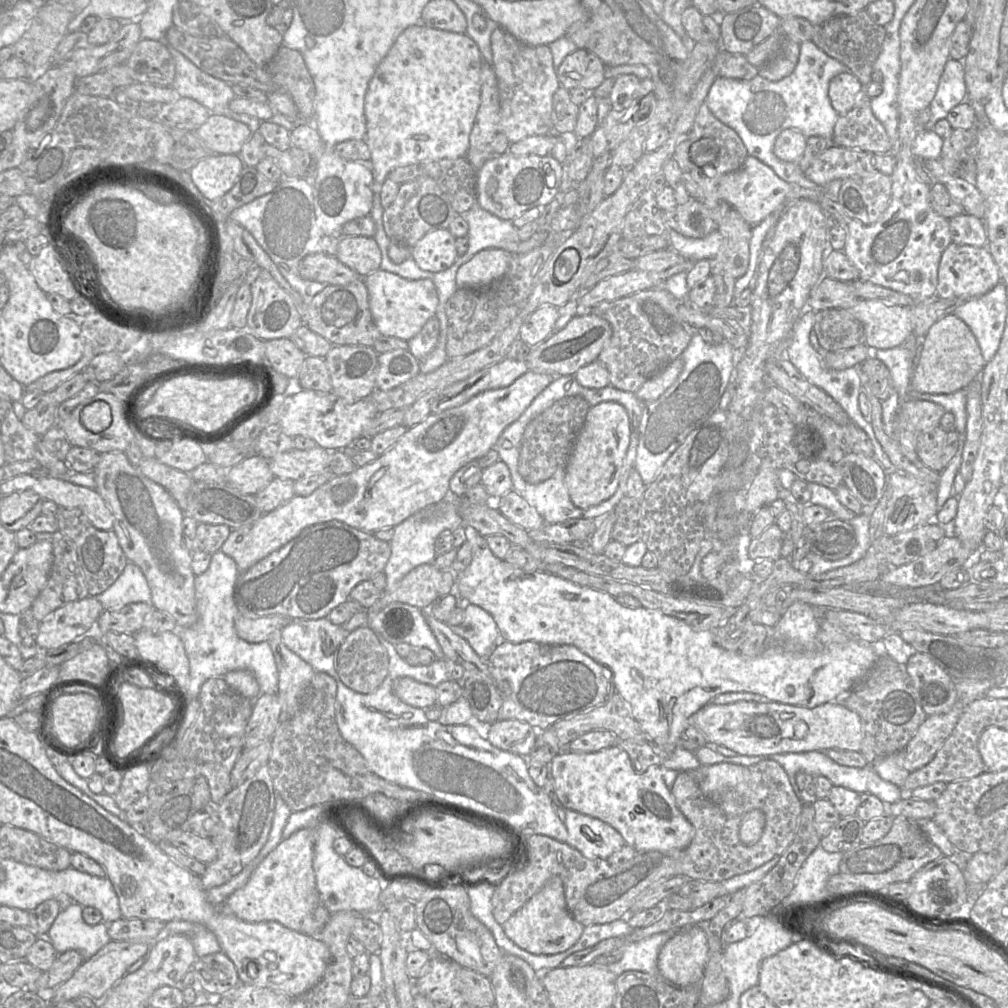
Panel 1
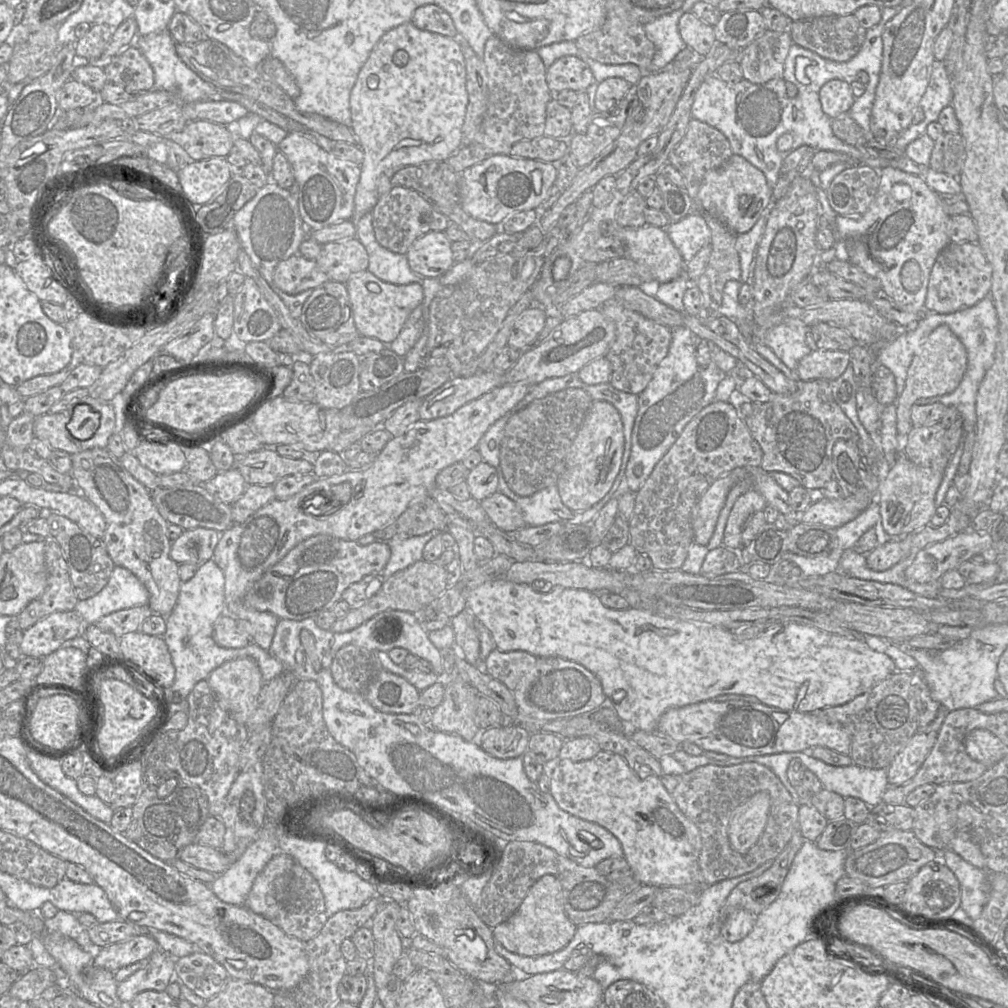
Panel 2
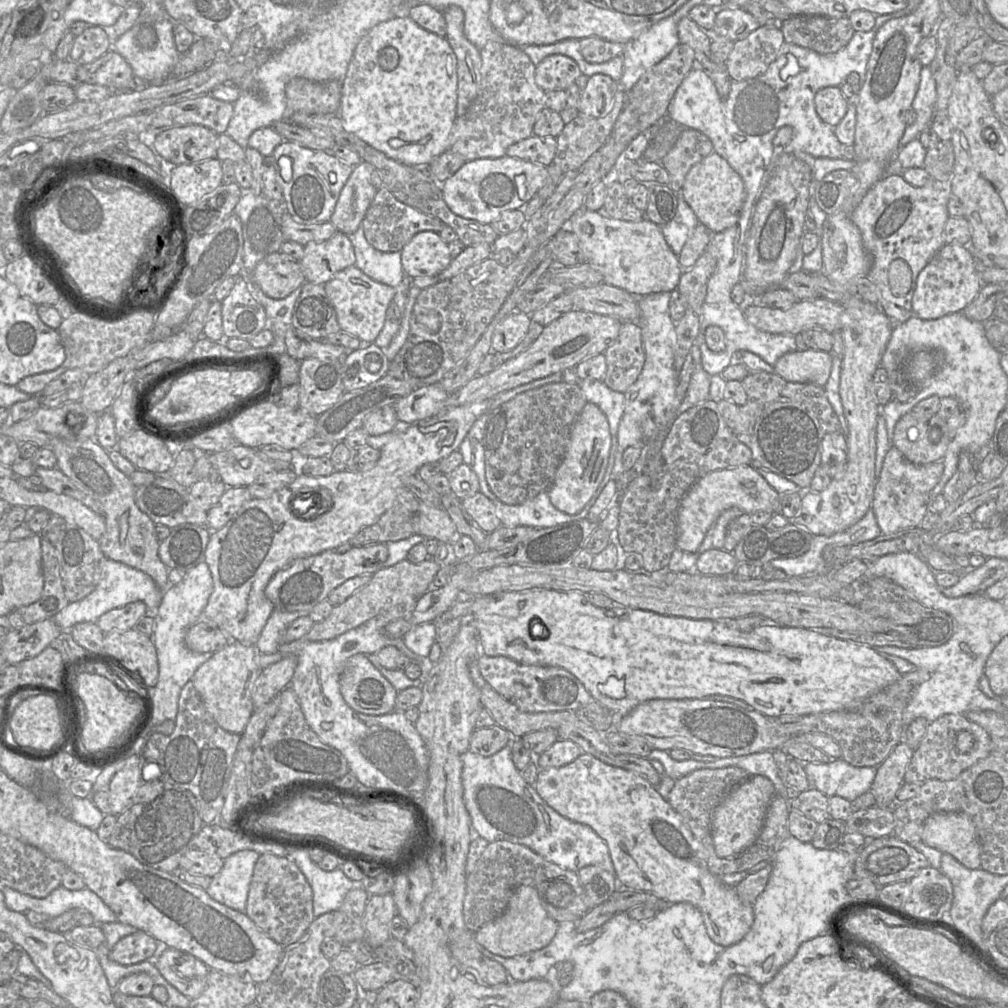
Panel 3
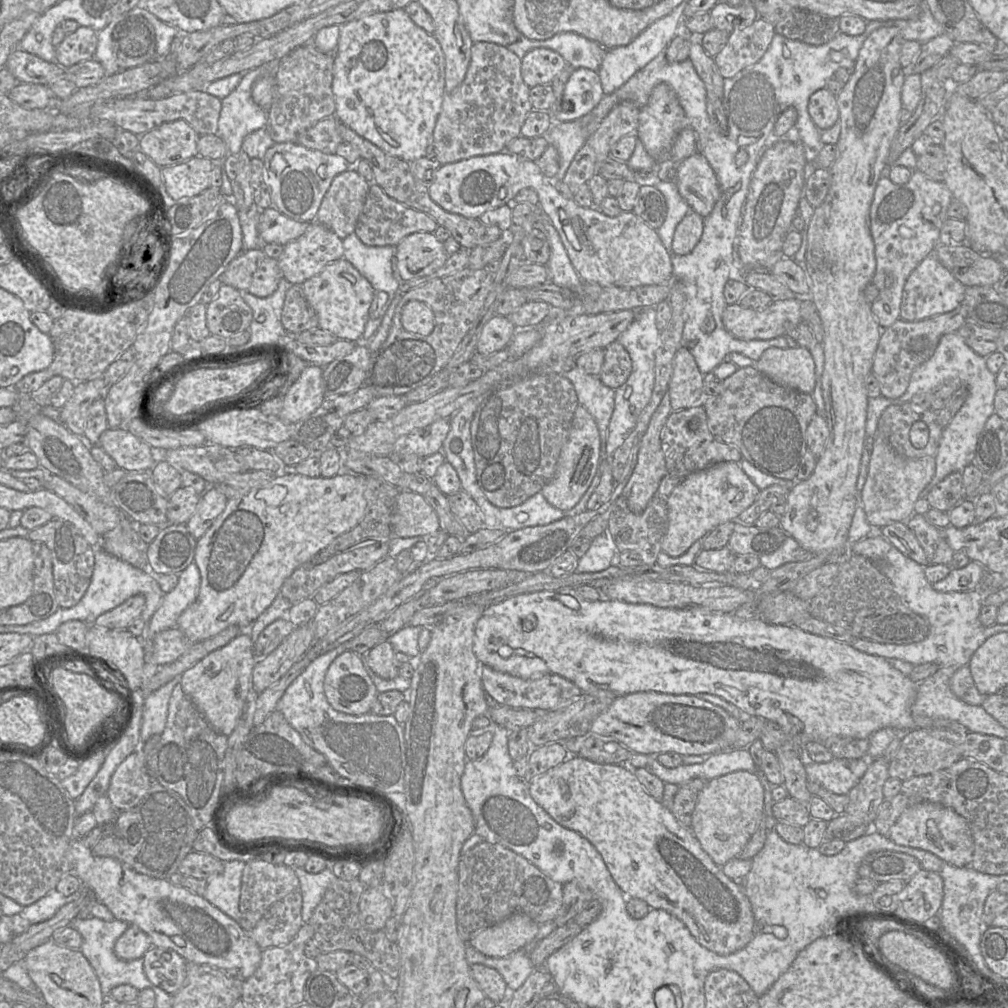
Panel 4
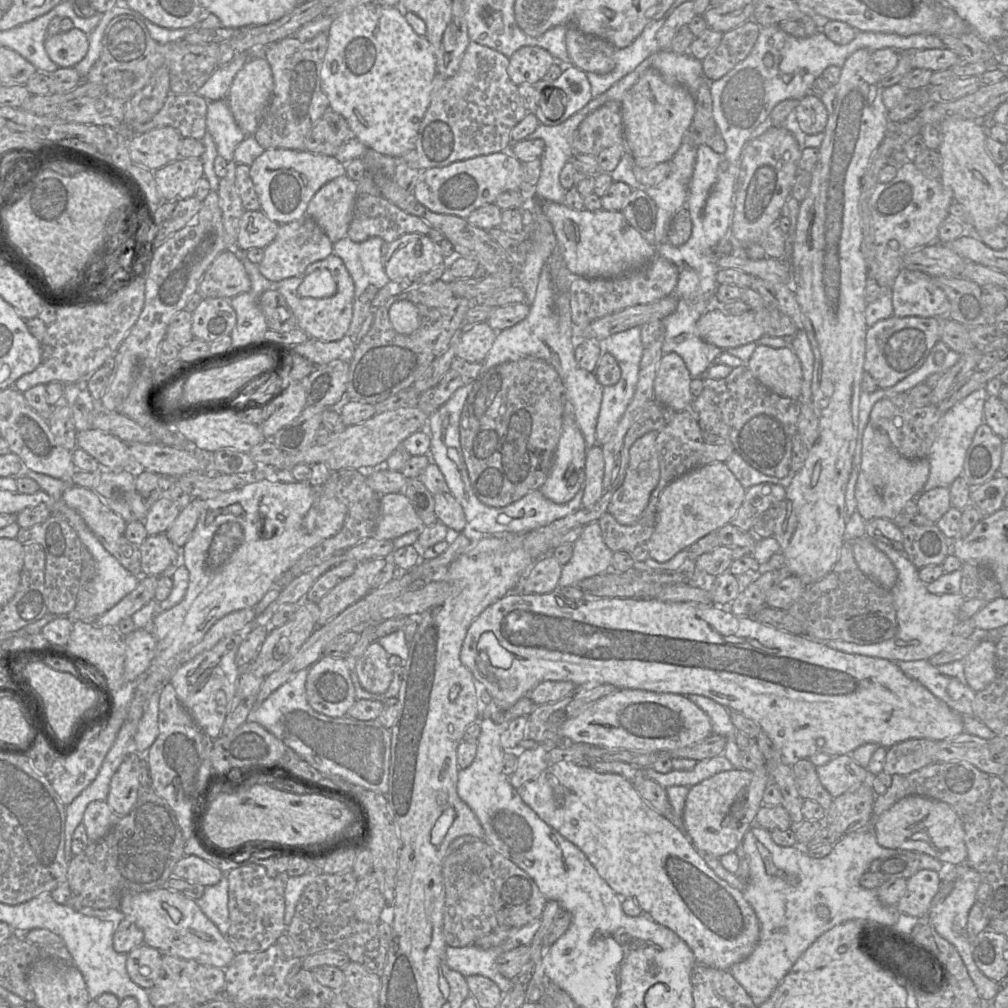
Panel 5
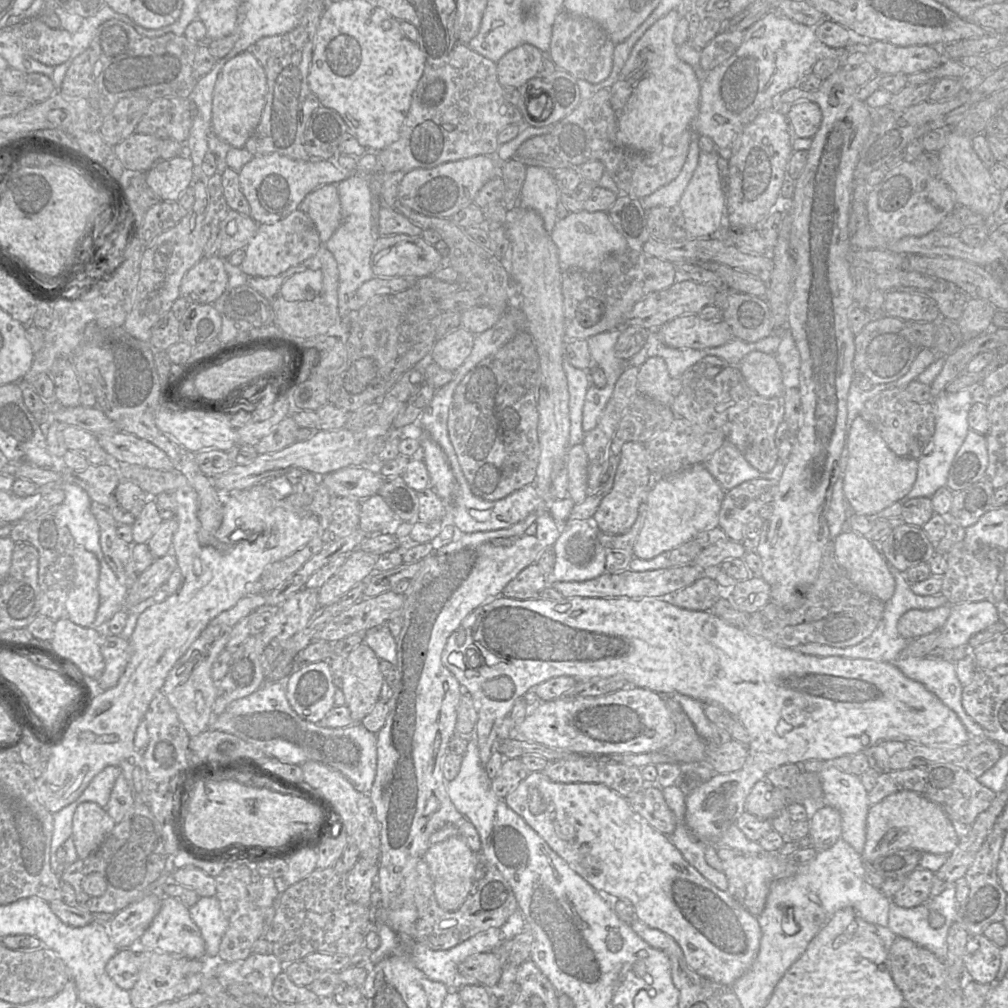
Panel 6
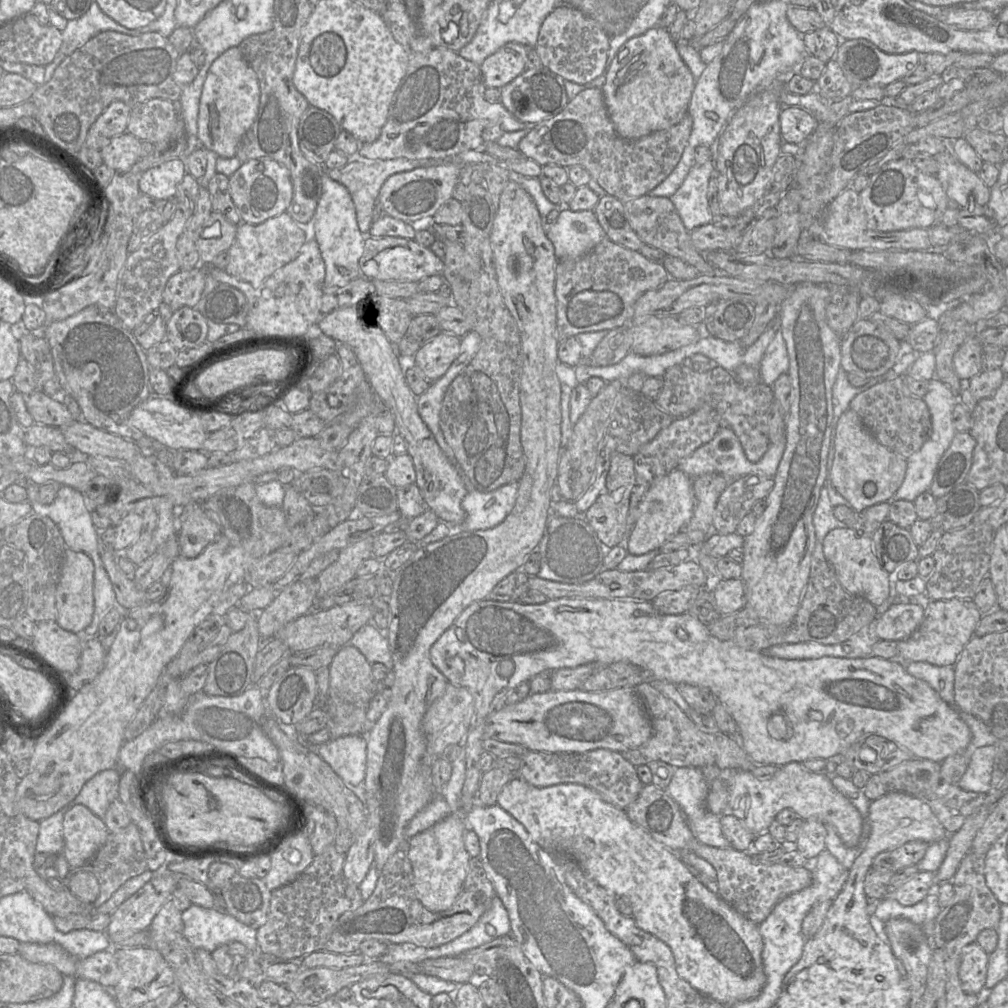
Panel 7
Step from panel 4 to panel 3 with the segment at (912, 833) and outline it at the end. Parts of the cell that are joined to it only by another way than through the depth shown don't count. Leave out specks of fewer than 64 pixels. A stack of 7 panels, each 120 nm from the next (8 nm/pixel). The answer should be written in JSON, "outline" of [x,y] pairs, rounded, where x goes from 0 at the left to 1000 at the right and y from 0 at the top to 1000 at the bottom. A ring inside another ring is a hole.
{"outline":[[[926,807],[916,817],[914,833],[944,848],[960,862],[973,861],[973,838],[968,820],[956,807]]]}

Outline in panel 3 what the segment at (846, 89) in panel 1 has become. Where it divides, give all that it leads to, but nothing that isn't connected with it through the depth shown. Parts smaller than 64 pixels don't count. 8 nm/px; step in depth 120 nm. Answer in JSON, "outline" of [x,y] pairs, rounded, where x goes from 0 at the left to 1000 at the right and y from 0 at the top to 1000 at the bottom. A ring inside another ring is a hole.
{"outline":[[[831,85],[812,89],[808,103],[813,118],[826,126],[836,118],[841,108],[841,99]]]}

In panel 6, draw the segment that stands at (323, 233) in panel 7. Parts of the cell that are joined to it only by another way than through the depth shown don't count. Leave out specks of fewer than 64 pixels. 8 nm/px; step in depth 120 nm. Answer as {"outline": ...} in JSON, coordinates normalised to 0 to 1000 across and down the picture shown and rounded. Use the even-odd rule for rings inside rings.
{"outline":[[[365,149],[354,160],[354,170],[345,178],[334,183],[338,202],[339,220],[330,233],[320,243],[327,249],[335,263],[336,284],[335,301],[338,316],[346,317],[350,312],[345,307],[345,299],[353,288],[363,279],[374,275],[368,265],[368,251],[375,233],[374,222],[369,216],[369,190],[366,186],[366,174],[379,170],[373,150]]]}

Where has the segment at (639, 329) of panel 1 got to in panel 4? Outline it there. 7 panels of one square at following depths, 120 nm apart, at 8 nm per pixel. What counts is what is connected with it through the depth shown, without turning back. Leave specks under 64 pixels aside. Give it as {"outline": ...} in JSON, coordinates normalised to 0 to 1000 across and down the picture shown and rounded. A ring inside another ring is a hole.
{"outline":[[[612,338],[599,347],[594,376],[600,383],[610,387],[622,378],[627,368],[627,359],[621,346]]]}

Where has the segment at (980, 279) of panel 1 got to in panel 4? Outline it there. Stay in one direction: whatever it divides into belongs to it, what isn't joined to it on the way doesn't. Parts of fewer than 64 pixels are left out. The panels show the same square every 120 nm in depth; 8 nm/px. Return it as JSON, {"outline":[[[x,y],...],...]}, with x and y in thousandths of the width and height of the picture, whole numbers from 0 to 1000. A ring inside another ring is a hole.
{"outline":[[[921,253],[904,270],[897,283],[893,316],[913,318],[945,309],[956,297],[958,284],[951,280],[926,253]]]}

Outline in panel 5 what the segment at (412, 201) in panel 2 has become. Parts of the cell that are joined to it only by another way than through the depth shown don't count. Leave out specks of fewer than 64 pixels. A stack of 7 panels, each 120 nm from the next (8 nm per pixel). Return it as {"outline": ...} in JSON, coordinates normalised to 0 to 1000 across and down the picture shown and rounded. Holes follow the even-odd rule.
{"outline":[[[359,191],[353,196],[344,235],[360,240],[374,234],[385,241],[401,232],[424,233],[428,227],[424,220],[400,209],[380,194]]]}

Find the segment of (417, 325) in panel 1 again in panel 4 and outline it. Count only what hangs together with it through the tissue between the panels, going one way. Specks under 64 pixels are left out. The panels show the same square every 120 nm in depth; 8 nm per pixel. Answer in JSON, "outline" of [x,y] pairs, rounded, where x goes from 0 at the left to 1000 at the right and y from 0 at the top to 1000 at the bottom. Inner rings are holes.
{"outline":[[[338,256],[326,261],[315,272],[301,280],[299,285],[303,297],[315,314],[315,325],[328,329],[335,337],[351,339],[359,334],[372,287],[346,259]]]}

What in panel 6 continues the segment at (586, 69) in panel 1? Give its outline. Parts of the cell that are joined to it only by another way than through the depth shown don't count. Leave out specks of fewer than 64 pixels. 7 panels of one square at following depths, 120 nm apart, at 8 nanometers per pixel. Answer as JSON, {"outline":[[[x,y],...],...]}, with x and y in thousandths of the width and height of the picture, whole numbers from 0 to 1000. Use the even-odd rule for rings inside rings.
{"outline":[[[527,44],[509,48],[492,62],[495,82],[515,87],[535,73],[539,57],[540,53]]]}

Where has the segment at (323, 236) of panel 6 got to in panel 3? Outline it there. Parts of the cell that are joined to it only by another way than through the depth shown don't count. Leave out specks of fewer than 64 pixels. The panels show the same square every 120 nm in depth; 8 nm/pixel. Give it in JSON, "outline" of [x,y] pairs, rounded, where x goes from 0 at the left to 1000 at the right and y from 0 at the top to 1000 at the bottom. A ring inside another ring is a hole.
{"outline":[[[362,160],[350,167],[327,216],[327,220],[336,230],[347,233],[359,223],[374,189],[368,181],[368,172],[371,168]]]}

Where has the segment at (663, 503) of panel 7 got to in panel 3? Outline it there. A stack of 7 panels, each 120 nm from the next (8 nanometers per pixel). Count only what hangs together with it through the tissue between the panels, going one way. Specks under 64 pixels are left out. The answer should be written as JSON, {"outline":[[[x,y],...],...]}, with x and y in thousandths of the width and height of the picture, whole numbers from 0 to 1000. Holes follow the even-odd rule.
{"outline":[[[745,461],[709,466],[700,470],[683,487],[673,505],[672,544],[680,548],[690,549],[706,519],[712,515],[716,508],[725,503],[732,503],[740,510],[746,510],[750,507],[774,509],[774,490]]]}

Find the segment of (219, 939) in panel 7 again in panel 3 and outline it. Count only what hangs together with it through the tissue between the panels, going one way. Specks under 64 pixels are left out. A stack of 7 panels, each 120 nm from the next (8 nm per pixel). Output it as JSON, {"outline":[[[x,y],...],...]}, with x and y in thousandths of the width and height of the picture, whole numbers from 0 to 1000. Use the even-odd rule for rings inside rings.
{"outline":[[[251,843],[236,844],[224,852],[218,865],[209,872],[206,888],[213,894],[243,905],[252,859],[258,848]]]}

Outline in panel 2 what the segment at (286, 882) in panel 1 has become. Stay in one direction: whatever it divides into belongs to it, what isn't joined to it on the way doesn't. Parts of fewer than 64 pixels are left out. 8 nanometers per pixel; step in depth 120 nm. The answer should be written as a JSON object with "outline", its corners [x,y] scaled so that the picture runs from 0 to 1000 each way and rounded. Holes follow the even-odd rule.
{"outline":[[[274,847],[253,871],[242,899],[271,914],[281,899],[284,873],[292,857],[289,849]]]}

